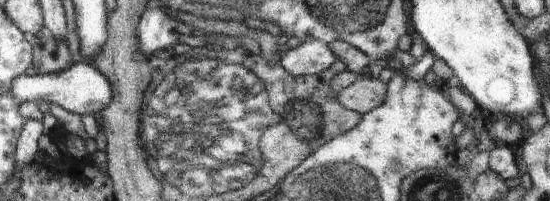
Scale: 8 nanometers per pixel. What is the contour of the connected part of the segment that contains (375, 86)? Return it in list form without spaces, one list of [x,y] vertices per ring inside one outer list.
[[[365,74],[358,76],[354,84],[340,90],[337,99],[344,108],[364,115],[376,106],[380,106],[386,96],[387,84]]]

